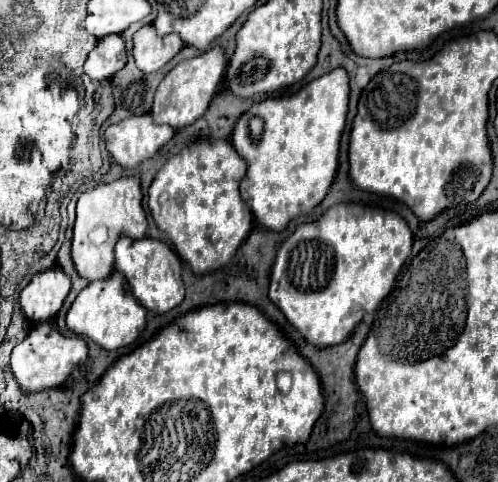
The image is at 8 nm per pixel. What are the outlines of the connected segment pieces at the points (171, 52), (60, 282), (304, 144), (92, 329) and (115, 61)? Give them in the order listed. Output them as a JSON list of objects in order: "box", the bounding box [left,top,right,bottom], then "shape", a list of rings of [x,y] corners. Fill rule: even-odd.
[{"box":[132,25,184,73],"shape":[[[146,25],[134,33],[132,53],[140,71],[154,73],[160,67],[164,67],[182,47],[184,43],[176,33],[160,37],[156,35],[152,25]]]},{"box":[20,267,72,323],"shape":[[[60,267],[46,269],[22,289],[20,309],[34,323],[48,321],[60,311],[70,287],[72,281]]]},{"box":[232,69,348,231],"shape":[[[334,69],[294,95],[256,103],[238,119],[232,145],[248,163],[240,193],[256,223],[264,229],[284,231],[292,219],[310,213],[326,197],[338,167],[338,145],[346,125],[348,91],[346,71]],[[252,117],[264,121],[264,133],[258,141],[248,131]]]},{"box":[66,271,146,351],"shape":[[[114,271],[108,279],[92,281],[78,293],[66,315],[66,327],[74,335],[88,337],[102,349],[114,351],[138,339],[146,327],[146,309],[134,299],[124,275]]]},{"box":[84,35,126,79],"shape":[[[106,35],[106,39],[100,39],[98,45],[90,51],[84,63],[84,73],[90,75],[90,79],[110,79],[124,65],[126,65],[126,49],[122,37]]]}]

